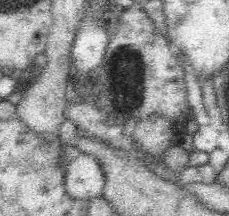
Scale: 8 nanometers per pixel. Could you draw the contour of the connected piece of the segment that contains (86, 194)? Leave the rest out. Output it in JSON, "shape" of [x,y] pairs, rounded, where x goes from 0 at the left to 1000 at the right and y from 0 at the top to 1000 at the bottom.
{"shape":[[[345,708],[332,736],[293,750],[279,856],[314,921],[384,921],[441,903],[459,843],[454,796],[406,718]]]}

